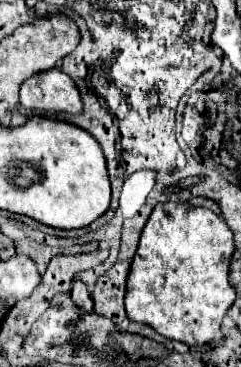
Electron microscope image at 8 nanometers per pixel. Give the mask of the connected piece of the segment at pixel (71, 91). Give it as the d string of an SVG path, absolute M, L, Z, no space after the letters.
M51 68L31 76L21 86L21 106L41 112L65 112L71 116L83 114L79 88L63 70Z

